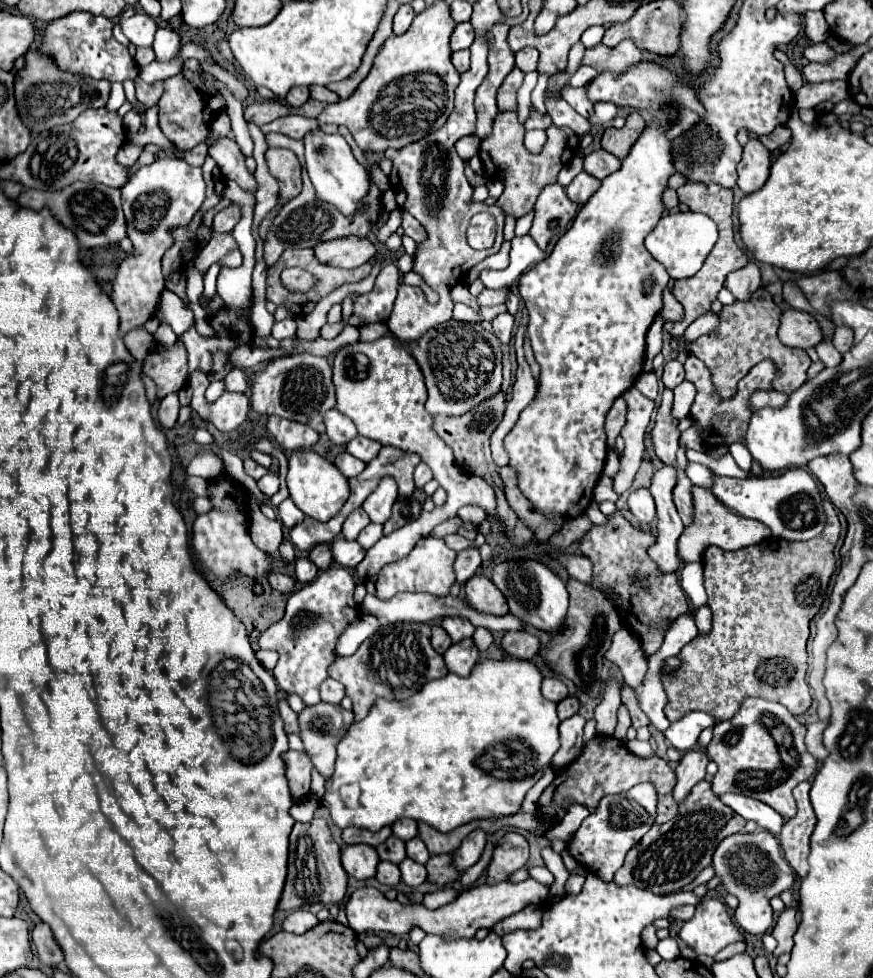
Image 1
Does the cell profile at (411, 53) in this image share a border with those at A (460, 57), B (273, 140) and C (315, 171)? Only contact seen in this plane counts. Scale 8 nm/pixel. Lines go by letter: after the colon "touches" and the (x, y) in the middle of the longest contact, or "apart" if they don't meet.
A: touches (453, 64)
B: touches (284, 135)
C: touches (308, 132)

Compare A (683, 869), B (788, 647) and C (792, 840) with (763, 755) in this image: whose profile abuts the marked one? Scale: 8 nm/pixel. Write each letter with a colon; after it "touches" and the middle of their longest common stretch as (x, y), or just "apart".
A: touches (711, 789)
B: touches (759, 698)
C: touches (794, 798)

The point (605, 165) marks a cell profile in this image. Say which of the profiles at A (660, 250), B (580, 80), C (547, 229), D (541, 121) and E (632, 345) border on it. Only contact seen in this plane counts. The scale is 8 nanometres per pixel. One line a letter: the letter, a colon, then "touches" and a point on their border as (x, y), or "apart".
A: apart
B: apart
C: apart
D: apart
E: touches (613, 172)

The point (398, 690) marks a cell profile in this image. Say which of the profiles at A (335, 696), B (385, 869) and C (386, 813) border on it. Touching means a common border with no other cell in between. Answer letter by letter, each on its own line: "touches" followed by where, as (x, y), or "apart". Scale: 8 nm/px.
A: touches (339, 682)
B: apart
C: touches (399, 700)

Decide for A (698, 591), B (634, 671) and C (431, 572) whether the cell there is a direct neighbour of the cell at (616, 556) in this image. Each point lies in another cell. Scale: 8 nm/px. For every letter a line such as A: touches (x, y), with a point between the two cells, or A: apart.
A: touches (684, 592)
B: touches (641, 648)
C: apart

